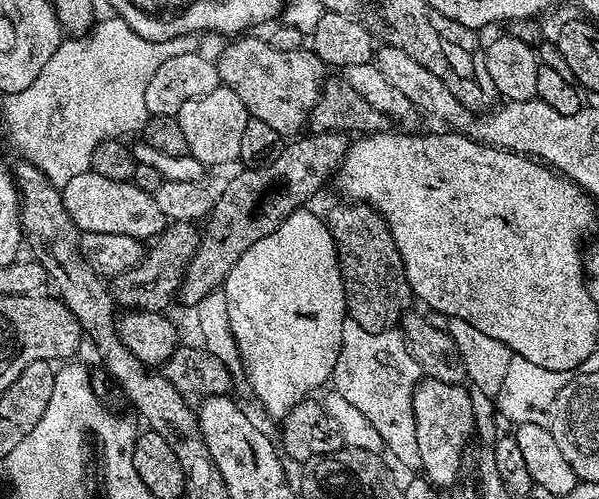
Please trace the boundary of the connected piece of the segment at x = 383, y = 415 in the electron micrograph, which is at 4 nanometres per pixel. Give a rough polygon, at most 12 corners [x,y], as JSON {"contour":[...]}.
{"contour":[[348,317],[331,378],[413,473],[423,374],[400,330]]}

